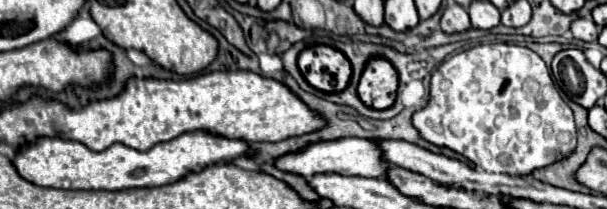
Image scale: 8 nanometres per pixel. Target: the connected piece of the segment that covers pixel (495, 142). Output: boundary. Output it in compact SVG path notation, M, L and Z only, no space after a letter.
M517 44L475 46L447 58L431 74L429 102L413 114L413 126L425 142L463 152L483 172L521 178L567 158L577 146L573 112L559 96L547 64Z

